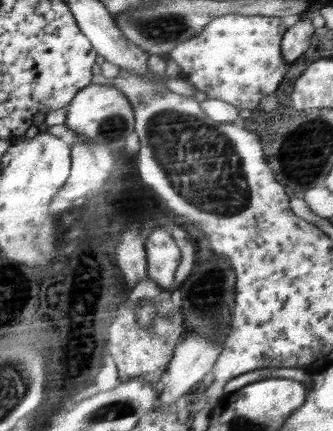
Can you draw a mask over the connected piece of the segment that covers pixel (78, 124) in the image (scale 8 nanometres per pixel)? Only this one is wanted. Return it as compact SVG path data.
M92 84L83 87L67 106L65 124L71 131L86 135L95 145L107 145L118 139L126 139L131 133L135 133L135 112L131 101L118 87L108 84Z

